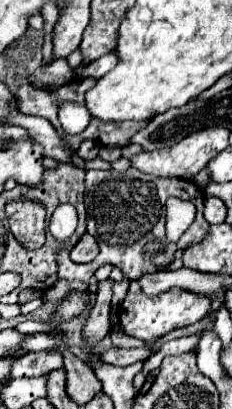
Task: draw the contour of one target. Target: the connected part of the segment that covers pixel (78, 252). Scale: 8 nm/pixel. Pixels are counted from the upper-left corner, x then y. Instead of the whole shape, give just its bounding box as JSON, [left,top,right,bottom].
[71,233,99,263]

